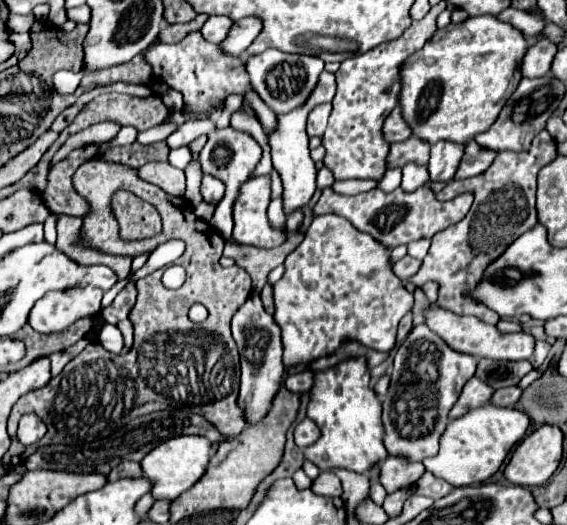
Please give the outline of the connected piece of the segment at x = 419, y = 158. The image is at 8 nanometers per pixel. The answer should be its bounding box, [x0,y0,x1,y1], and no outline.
[389,137,429,169]

